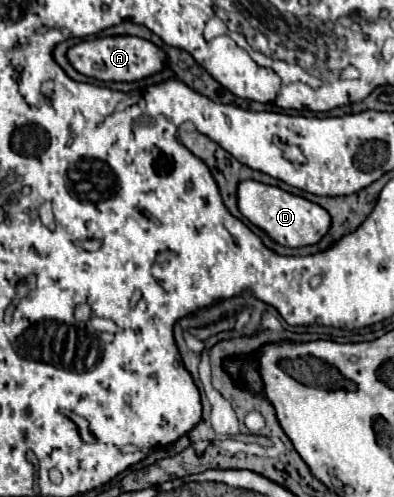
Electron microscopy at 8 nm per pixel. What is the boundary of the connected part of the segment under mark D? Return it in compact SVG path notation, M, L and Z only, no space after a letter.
M242 181L242 183L238 183L236 197L238 197L240 213L252 225L262 229L270 239L274 239L276 243L280 243L284 247L314 245L324 237L324 233L330 227L330 215L326 215L326 211L320 205L316 205L304 197L286 193L280 187L264 185L258 181Z

